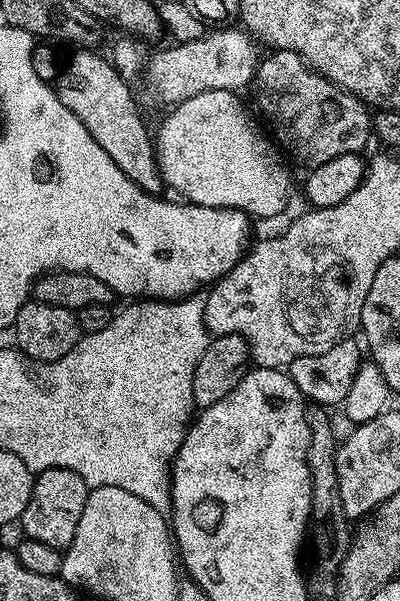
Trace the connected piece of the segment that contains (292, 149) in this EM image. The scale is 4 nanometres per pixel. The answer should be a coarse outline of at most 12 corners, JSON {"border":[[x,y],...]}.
{"border":[[294,52],[259,59],[270,134],[304,168],[360,154],[365,102]]}

